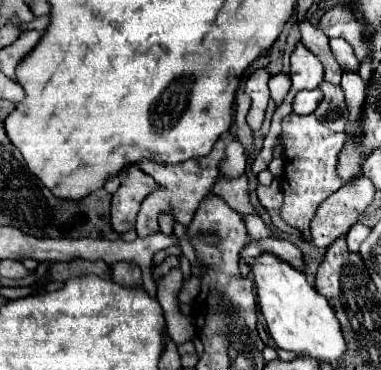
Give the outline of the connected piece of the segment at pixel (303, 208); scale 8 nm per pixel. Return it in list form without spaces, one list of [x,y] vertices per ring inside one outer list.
[[[287,115],[281,121],[281,139],[285,145],[285,167],[281,173],[281,191],[285,199],[279,209],[279,215],[285,223],[297,227],[307,239],[309,221],[313,219],[317,207],[341,187],[341,179],[337,175],[337,159],[347,135],[329,131],[315,119],[315,115]]]

